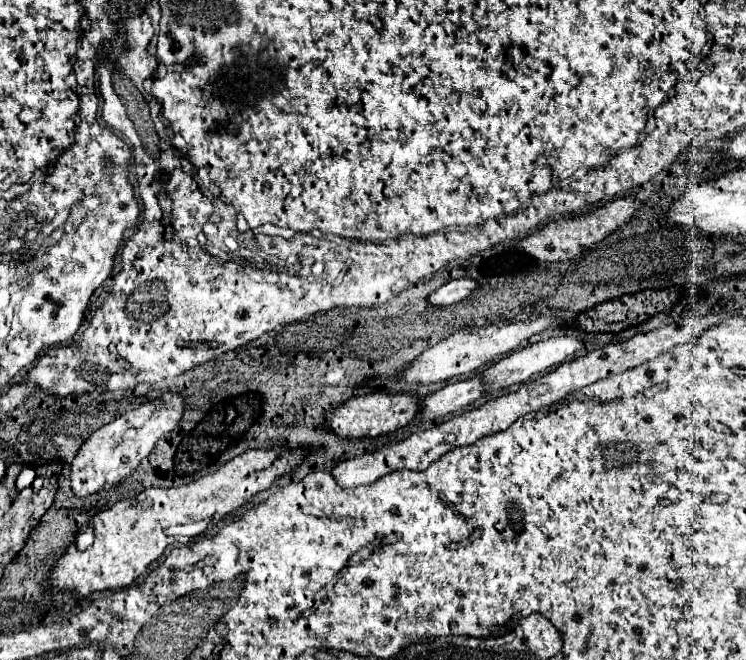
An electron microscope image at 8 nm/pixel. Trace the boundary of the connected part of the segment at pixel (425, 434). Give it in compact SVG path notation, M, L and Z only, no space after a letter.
M722 316L684 318L678 324L668 324L664 328L656 328L656 330L650 330L650 332L640 332L640 334L632 336L630 340L626 340L622 344L608 344L608 346L602 346L598 350L592 350L586 356L580 356L576 360L564 362L556 370L552 370L552 372L548 372L548 374L544 374L544 376L540 376L536 380L524 382L516 392L498 396L498 398L486 402L484 406L480 406L476 410L462 412L462 414L458 414L458 416L454 416L454 418L450 418L450 420L446 420L446 422L442 422L438 426L422 430L420 434L410 434L406 440L388 444L382 450L376 450L376 452L370 452L370 454L364 454L364 456L358 456L358 458L342 460L330 470L332 478L338 480L338 486L356 488L356 486L362 486L362 484L372 484L372 482L380 480L382 476L386 476L390 472L396 472L396 470L402 470L402 468L426 470L434 460L442 458L446 452L458 448L458 446L474 444L476 440L480 440L484 436L490 436L490 434L496 434L500 430L506 430L520 416L536 412L542 406L550 406L550 404L562 400L566 394L570 394L570 392L574 392L578 388L584 388L584 386L588 386L592 382L598 382L598 380L608 378L612 374L630 370L630 368L634 368L634 366L638 366L638 364L642 364L646 360L652 360L658 354L662 354L664 350L672 348L674 344L690 342L692 338L702 334L704 330L712 328L714 324L718 324L720 320L722 320Z

